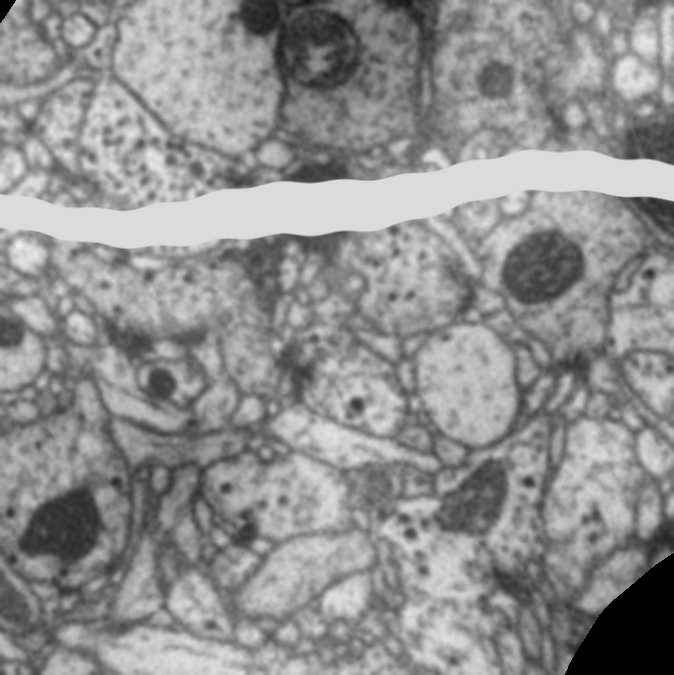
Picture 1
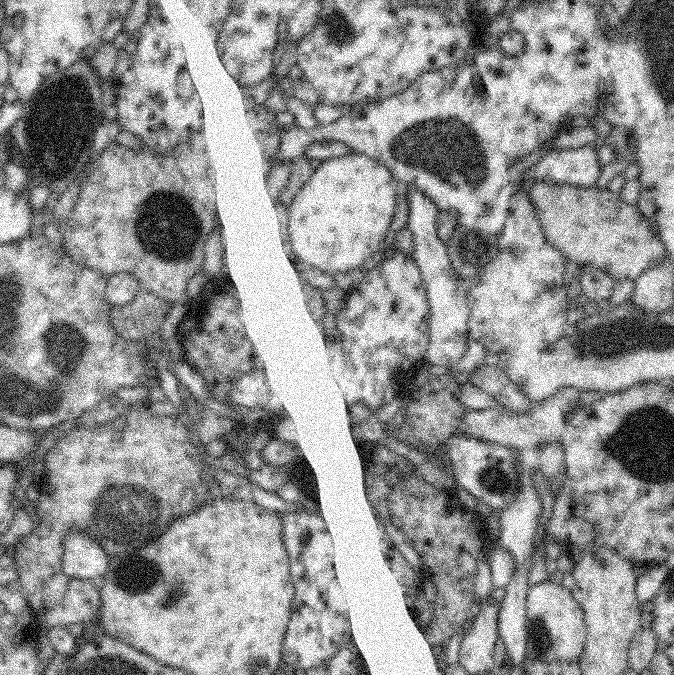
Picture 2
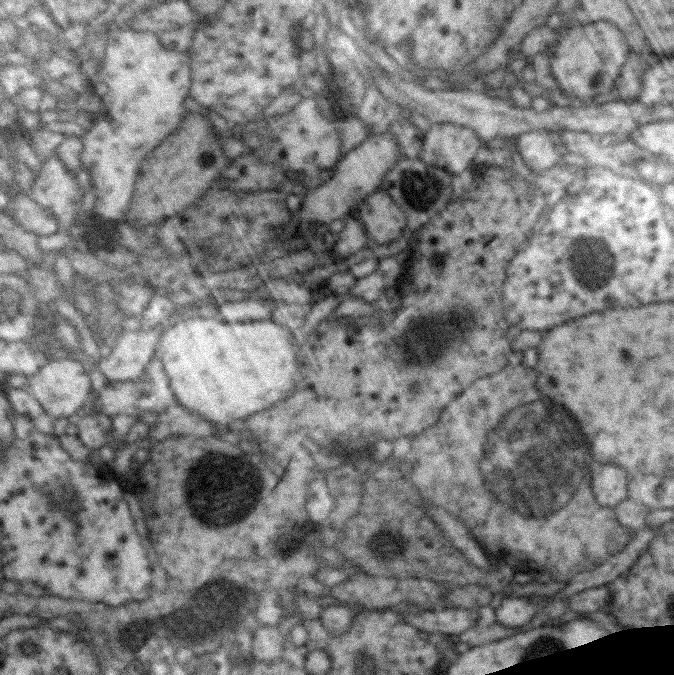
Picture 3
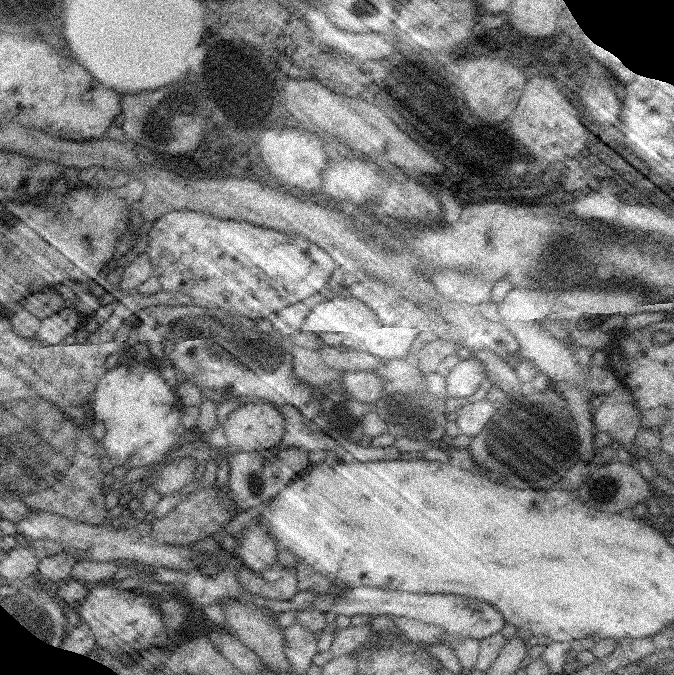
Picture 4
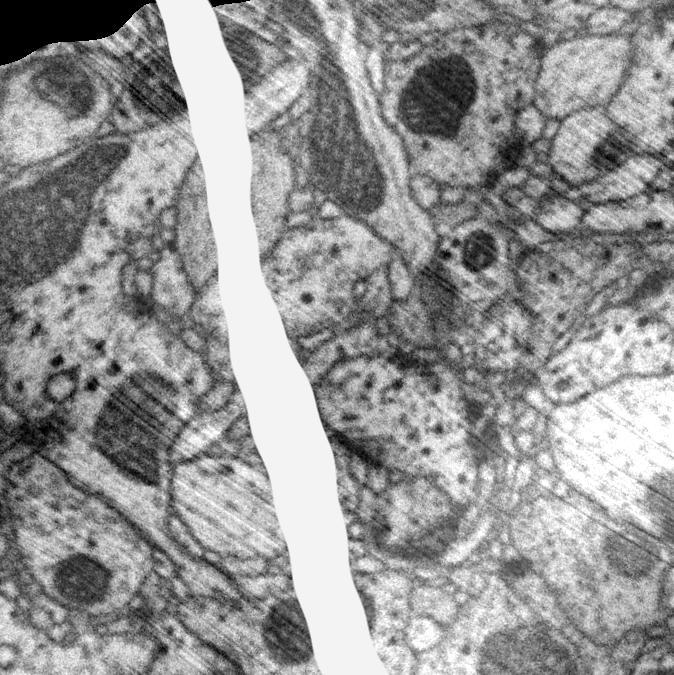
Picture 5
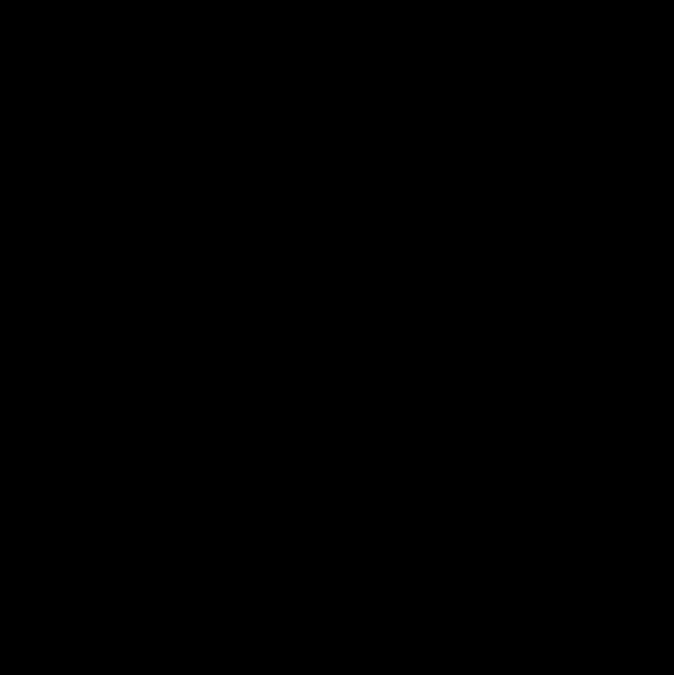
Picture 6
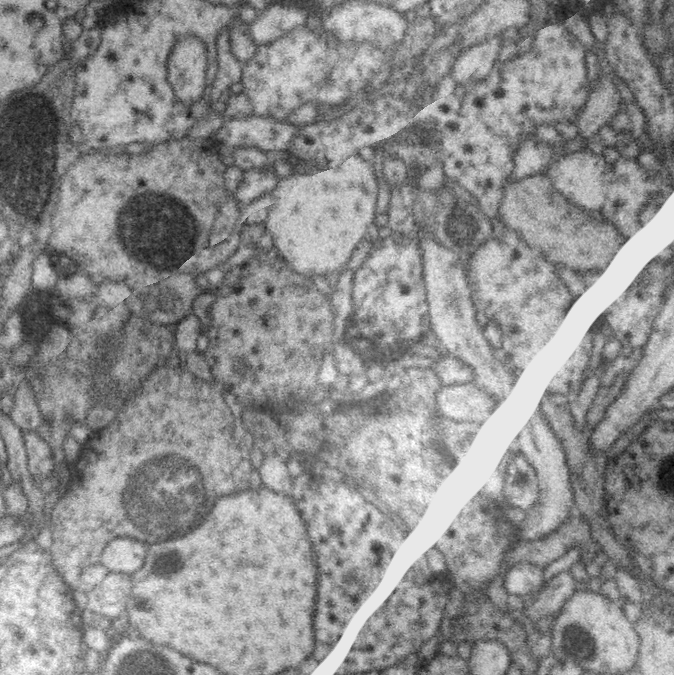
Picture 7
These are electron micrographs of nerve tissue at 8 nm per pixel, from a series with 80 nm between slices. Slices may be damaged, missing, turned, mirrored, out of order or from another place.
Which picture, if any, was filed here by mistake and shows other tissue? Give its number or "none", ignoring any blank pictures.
4

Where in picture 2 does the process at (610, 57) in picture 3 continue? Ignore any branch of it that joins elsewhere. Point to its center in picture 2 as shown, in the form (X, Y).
(555, 628)

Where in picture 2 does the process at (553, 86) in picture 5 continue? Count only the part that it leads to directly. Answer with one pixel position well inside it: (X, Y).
(605, 616)

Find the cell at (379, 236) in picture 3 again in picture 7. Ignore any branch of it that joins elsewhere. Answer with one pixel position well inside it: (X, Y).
(462, 402)

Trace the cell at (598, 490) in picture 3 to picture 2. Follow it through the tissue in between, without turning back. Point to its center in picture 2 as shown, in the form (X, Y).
(84, 559)

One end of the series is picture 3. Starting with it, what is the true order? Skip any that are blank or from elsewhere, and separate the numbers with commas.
3, 7, 1, 2, 5

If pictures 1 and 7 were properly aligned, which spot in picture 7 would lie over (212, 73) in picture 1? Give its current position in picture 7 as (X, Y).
(252, 570)

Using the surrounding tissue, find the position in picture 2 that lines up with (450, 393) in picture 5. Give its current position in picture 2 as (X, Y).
(374, 405)

